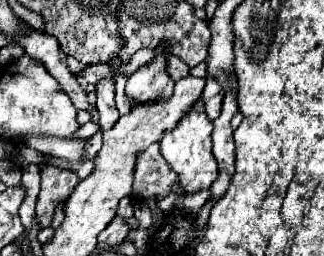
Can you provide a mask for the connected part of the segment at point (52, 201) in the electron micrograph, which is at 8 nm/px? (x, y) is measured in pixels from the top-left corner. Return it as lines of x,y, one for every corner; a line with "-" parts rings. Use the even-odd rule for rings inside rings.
42,166
40,176
42,176
42,184
40,184
40,194
36,202
36,220
38,220
38,226
46,228
50,226
54,208
72,194
80,178
74,172
60,170
56,166

